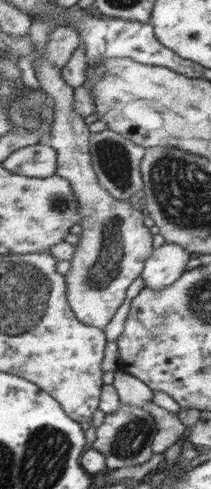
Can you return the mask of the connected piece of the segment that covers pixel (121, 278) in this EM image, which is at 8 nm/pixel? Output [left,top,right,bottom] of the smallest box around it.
[29,17,155,331]

